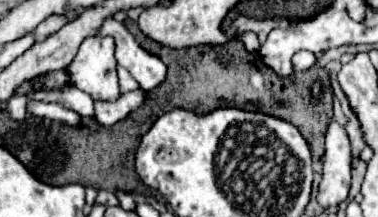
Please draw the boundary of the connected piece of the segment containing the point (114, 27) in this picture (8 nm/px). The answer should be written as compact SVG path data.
M106 18L102 26L94 32L96 36L112 36L116 40L116 60L124 66L138 82L144 92L156 88L166 78L164 62L140 48L134 36L126 30L126 26L114 18Z

